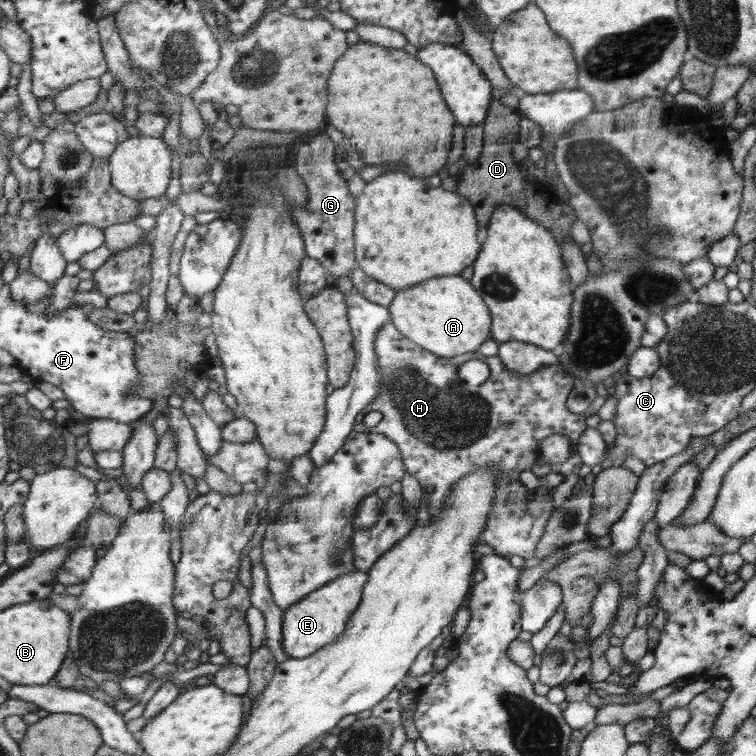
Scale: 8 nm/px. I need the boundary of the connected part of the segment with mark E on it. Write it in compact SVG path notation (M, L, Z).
M364 571L350 572L332 580L331 583L324 584L316 591L311 591L310 595L284 609L282 615L284 652L291 658L306 658L339 638L339 635L347 630L347 623L363 600L363 588L367 586L368 578Z

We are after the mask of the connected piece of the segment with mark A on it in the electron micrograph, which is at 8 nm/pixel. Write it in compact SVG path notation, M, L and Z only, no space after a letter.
M462 276L436 277L398 291L387 308L390 321L404 337L408 337L408 339L418 343L422 348L428 349L436 356L454 357L476 351L482 342L491 338L490 320L493 320L493 318L490 318L489 307L480 298L480 294L474 290L474 286L468 280L464 280Z

